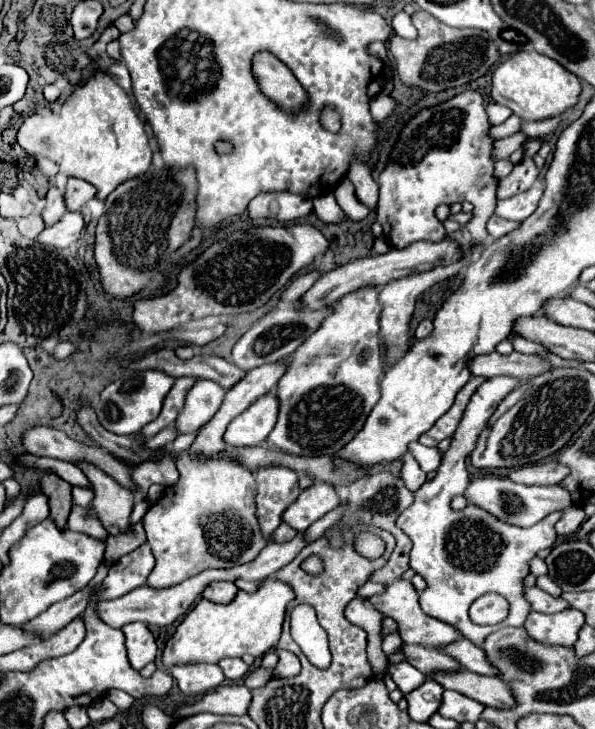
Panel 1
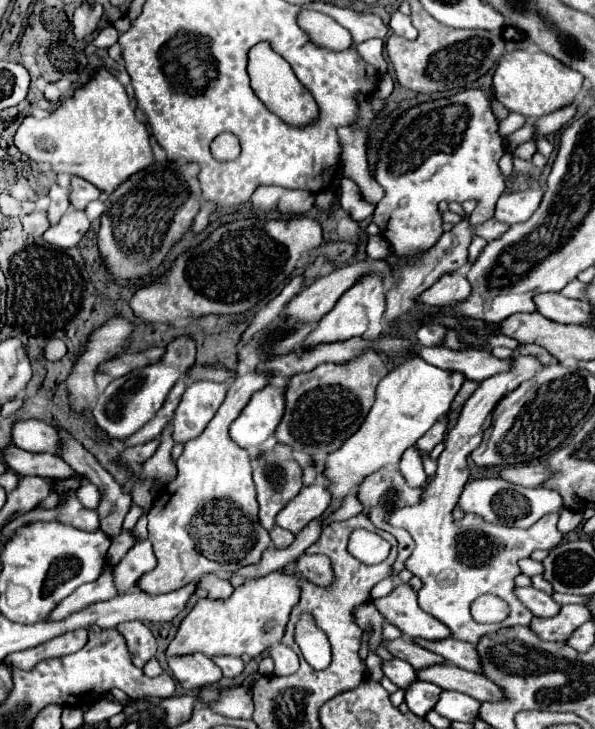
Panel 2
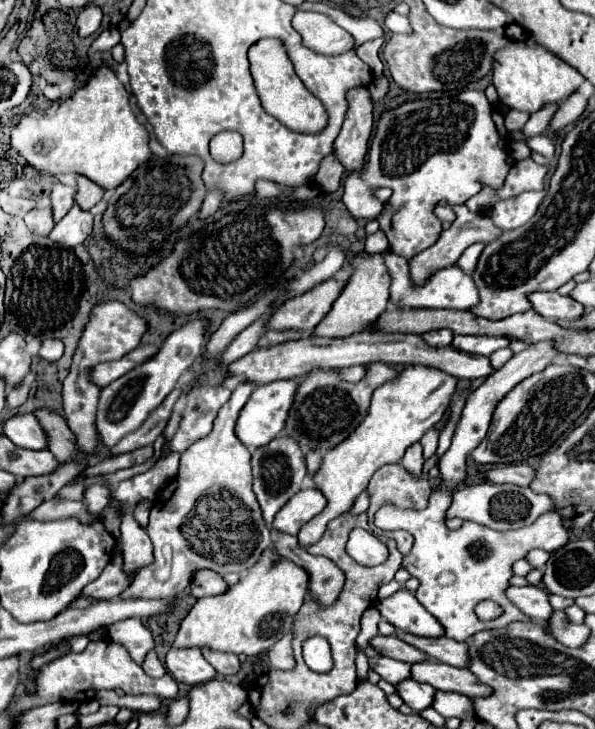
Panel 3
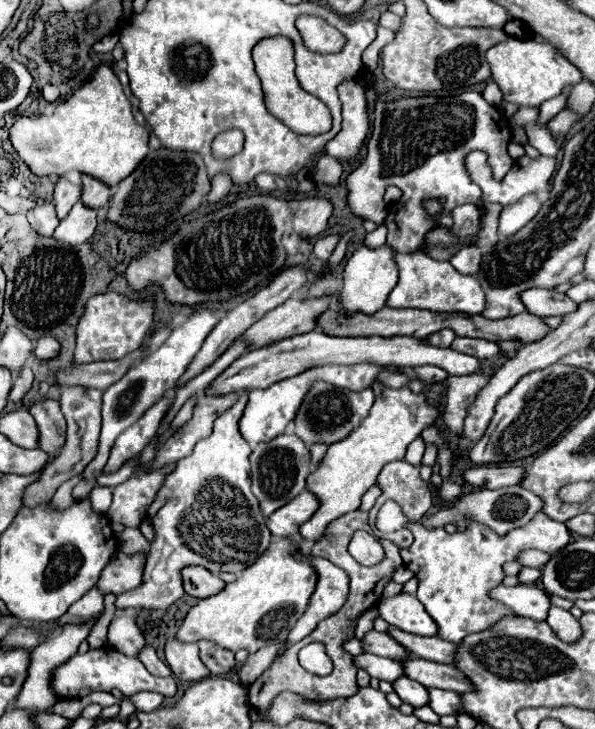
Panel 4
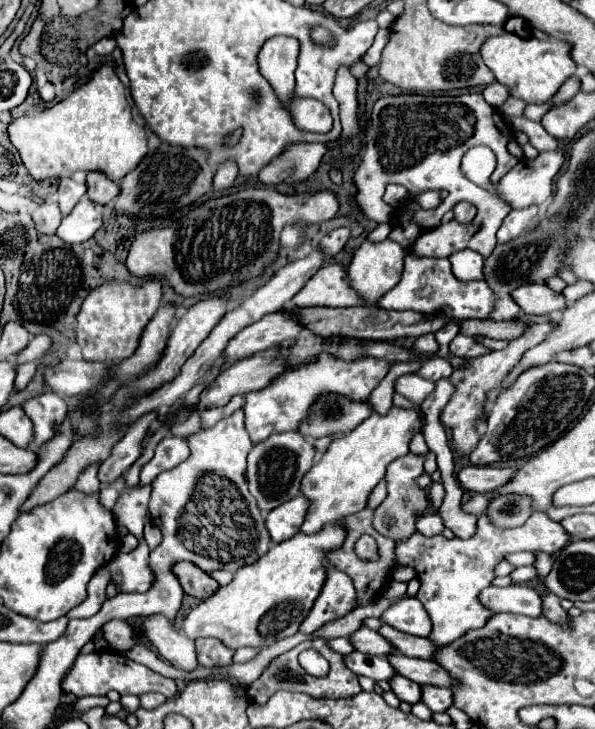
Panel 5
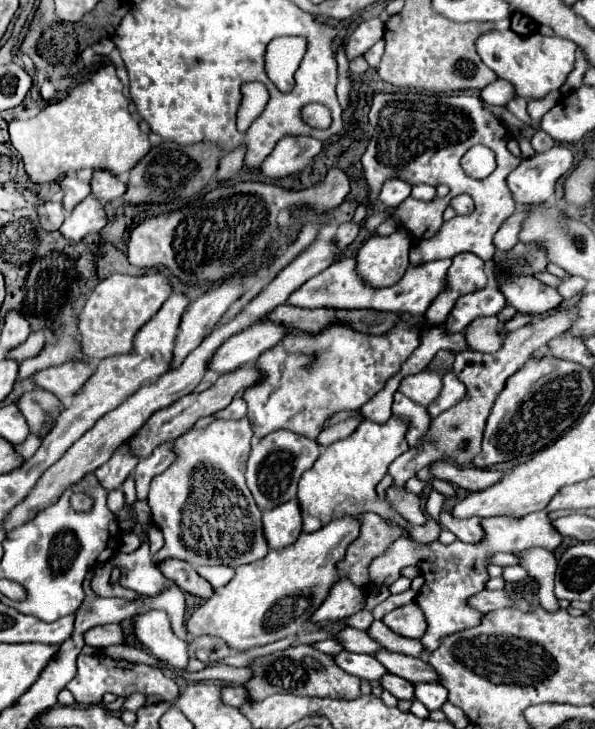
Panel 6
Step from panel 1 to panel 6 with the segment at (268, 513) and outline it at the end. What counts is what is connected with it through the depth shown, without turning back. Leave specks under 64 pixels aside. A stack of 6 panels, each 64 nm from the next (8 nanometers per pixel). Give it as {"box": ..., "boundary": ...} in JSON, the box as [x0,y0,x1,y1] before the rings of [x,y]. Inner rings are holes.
{"box":[246,430,322,510],"boundary":[[[276,430],[252,444],[252,452],[248,458],[246,484],[258,504],[260,510],[270,510],[288,500],[296,498],[296,484],[300,476],[312,468],[316,458],[320,456],[322,446],[316,440],[300,436],[292,430]]]}

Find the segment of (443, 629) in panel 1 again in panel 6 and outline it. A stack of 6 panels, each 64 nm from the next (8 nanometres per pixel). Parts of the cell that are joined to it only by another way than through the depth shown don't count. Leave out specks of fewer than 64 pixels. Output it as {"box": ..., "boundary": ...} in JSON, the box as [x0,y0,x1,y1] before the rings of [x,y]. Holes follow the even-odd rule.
{"box":[382,602,426,638],"boundary":[[[410,602],[402,608],[392,610],[382,618],[382,622],[396,634],[406,636],[406,638],[422,638],[426,630],[426,622],[422,616],[422,610],[418,608],[416,602]]]}

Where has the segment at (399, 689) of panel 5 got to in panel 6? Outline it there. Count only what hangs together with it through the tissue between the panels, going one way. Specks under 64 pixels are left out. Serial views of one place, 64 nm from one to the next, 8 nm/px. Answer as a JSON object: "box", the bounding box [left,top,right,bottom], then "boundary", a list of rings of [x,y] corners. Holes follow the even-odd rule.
{"box":[380,674,414,700],"boundary":[[[384,674],[380,680],[380,686],[390,694],[394,694],[398,700],[414,700],[414,686],[400,676]]]}

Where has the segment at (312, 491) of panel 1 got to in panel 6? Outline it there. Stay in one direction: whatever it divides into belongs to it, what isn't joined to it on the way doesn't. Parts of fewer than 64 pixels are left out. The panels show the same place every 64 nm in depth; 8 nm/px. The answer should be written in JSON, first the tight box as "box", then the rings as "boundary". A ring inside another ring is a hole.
{"box":[262,500,302,550],"boundary":[[[298,500],[280,504],[280,508],[264,512],[262,524],[264,524],[264,538],[270,550],[282,550],[294,544],[302,532]]]}

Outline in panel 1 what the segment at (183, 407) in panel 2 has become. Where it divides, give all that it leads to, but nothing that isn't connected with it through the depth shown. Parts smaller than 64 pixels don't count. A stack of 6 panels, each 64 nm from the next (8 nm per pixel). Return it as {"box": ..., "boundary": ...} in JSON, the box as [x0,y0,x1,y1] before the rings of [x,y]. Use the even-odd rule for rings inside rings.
{"box":[174,380,224,434],"boundary":[[[196,380],[192,390],[186,394],[184,408],[180,410],[174,430],[176,434],[198,432],[218,412],[224,400],[224,388],[212,380]]]}

